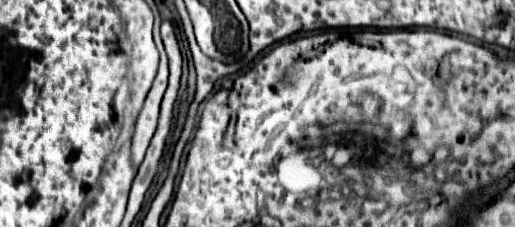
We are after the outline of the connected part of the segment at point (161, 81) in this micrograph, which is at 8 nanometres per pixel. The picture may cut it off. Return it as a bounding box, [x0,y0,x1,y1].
[132,41,168,169]

